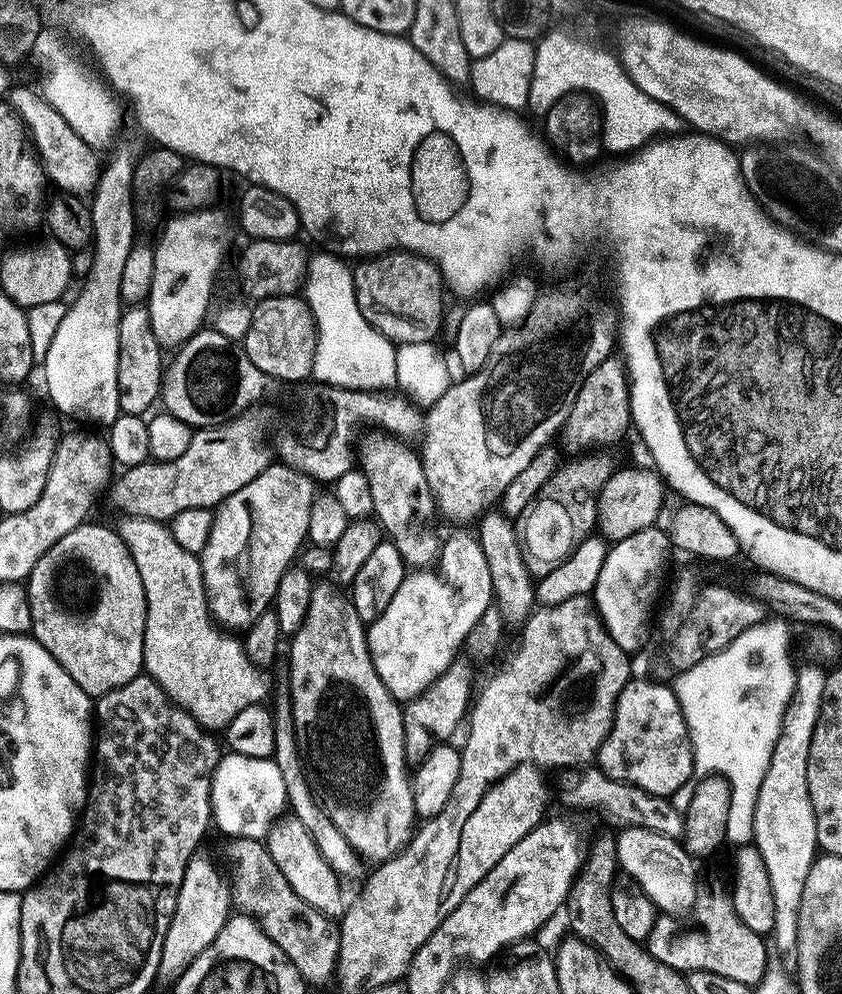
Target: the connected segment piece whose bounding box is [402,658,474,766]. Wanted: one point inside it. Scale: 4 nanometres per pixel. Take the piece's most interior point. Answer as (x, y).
(431, 718)

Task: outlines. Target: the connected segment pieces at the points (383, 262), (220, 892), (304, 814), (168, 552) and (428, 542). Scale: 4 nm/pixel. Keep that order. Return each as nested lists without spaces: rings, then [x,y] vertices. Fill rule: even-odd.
[[[393,250],[359,261],[352,268],[358,310],[387,340],[399,346],[435,341],[444,318],[445,281],[440,269],[417,252]]]
[[[203,854],[190,857],[182,878],[182,886],[178,890],[178,902],[174,906],[170,926],[162,942],[159,975],[169,978],[182,975],[190,966],[190,962],[194,962],[194,958],[198,958],[198,954],[202,954],[202,950],[206,950],[206,946],[210,946],[210,942],[218,938],[233,908],[229,877],[224,877],[216,869],[216,864],[210,857]]]
[[[287,703],[280,704],[277,708],[274,708],[274,715],[276,717],[276,737],[274,738],[276,751],[274,759],[286,784],[287,807],[290,809],[291,815],[300,820],[302,826],[306,826],[310,838],[314,838],[314,846],[318,846],[318,854],[322,854],[322,858],[326,858],[330,870],[334,870],[337,876],[341,878],[358,875],[360,864],[362,865],[362,857],[353,850],[350,842],[346,842],[346,838],[342,838],[342,830],[338,830],[338,826],[334,826],[334,822],[330,822],[330,818],[320,809],[316,797],[312,795],[300,759],[300,752],[296,749],[296,735],[294,734],[291,707]]]
[[[124,516],[118,524],[118,531],[122,542],[126,542],[126,546],[130,550],[130,554],[134,558],[134,566],[138,566],[138,574],[142,574],[142,586],[146,594],[146,626],[144,627],[144,666],[143,671],[152,679],[158,682],[158,686],[162,686],[163,690],[176,704],[187,709],[201,726],[206,730],[223,730],[228,727],[228,723],[234,718],[234,714],[238,714],[242,710],[246,710],[246,706],[254,706],[255,704],[264,704],[268,696],[268,676],[261,665],[253,662],[248,656],[247,649],[239,639],[235,640],[231,631],[225,630],[212,615],[212,609],[208,606],[208,591],[204,588],[204,579],[202,578],[202,570],[197,553],[182,550],[182,546],[178,546],[178,542],[174,538],[171,527],[167,523],[159,520],[147,520],[145,516]]]
[[[380,440],[372,443],[362,465],[363,474],[370,482],[372,512],[405,565],[424,570],[437,563],[442,547],[442,536],[436,533],[436,520],[432,517],[438,512],[436,496],[428,485],[423,459],[402,448],[401,443],[392,443],[396,444]]]

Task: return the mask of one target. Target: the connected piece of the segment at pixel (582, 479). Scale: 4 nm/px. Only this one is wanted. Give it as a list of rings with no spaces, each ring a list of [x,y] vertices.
[[[580,454],[577,460],[565,463],[542,486],[536,500],[522,517],[522,545],[524,560],[533,577],[539,578],[550,574],[571,552],[587,538],[593,535],[597,527],[596,515],[600,502],[600,491],[606,486],[610,475],[609,469],[600,468],[598,455]]]

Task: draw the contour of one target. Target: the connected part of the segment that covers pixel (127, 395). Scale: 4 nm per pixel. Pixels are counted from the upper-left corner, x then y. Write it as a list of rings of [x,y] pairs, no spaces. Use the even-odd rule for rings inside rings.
[[[125,307],[120,313],[120,325],[118,326],[118,402],[123,415],[143,417],[144,412],[151,413],[153,411],[151,408],[161,399],[166,371],[166,356],[164,360],[164,356],[160,352],[163,352],[162,346],[158,342],[158,338],[154,336],[154,326],[147,307]]]

